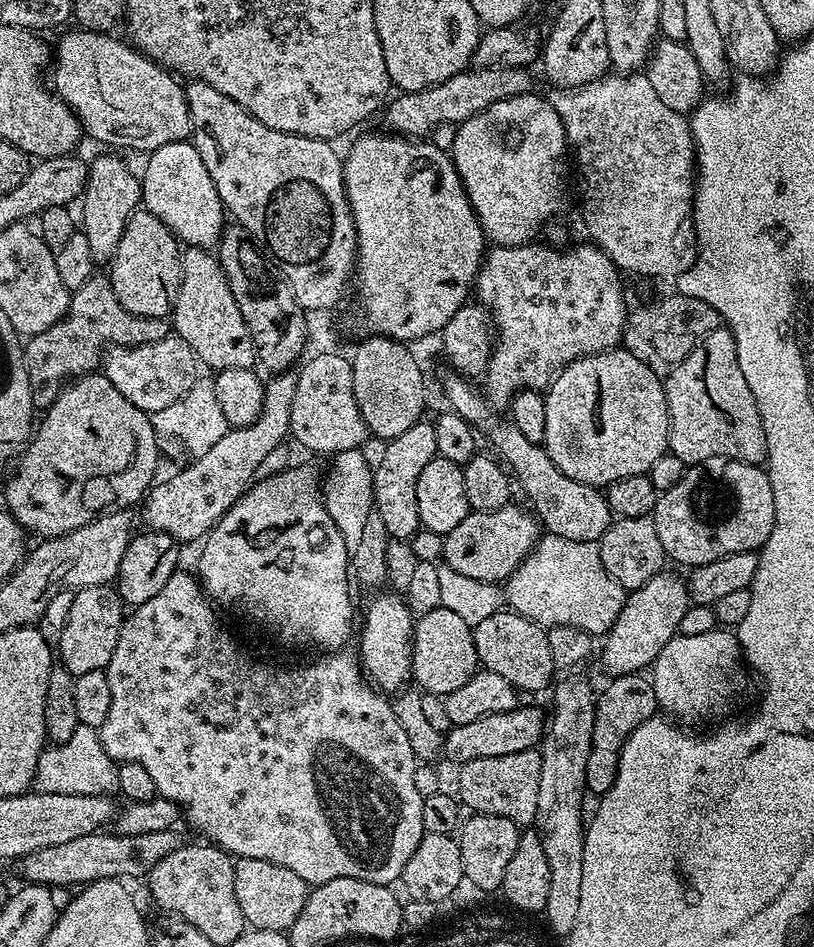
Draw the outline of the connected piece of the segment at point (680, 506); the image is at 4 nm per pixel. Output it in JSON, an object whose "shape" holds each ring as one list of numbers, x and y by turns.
{"shape":[[740,460,721,463,713,472,705,476,685,475,678,486,659,493,656,509,651,514,654,526,658,526,658,538,662,541,665,557,669,561,677,560,687,566,709,564,718,558,726,558,739,552,756,552,764,543,776,525,774,510,774,490,770,486,770,478,763,467,755,464,743,464]]}

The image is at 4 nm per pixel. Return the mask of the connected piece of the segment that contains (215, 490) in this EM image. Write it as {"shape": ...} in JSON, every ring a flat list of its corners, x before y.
{"shape":[[291,371,273,375,265,383,262,414,255,422,245,428,229,427,228,433,218,438,218,442,214,442,206,454,197,455,192,460,193,464,186,465,169,480,161,479,145,495,142,501,144,520,148,523,145,525,151,531,170,534,177,542,199,541,207,536,226,514,226,510,230,510,230,506,234,506,234,502,238,502,238,498,257,479,256,471,263,466,264,459,284,439,289,439,288,419,295,386,296,377]]}

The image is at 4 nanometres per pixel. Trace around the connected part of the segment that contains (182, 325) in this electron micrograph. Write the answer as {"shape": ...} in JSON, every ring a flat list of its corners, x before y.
{"shape":[[188,246,183,249,180,257,180,289,170,320,175,335,190,344,190,349,205,369,252,368,257,363,256,347,242,318,242,310,238,310,238,302,234,302,234,294,230,294,230,282,219,259,207,248]]}

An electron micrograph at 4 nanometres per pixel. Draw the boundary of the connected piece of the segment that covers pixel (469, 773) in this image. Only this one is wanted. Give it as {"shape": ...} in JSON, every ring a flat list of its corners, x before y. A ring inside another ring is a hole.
{"shape":[[536,748,502,754,498,758,474,758,459,765,456,776,458,799,473,813,494,814,510,818,517,826,532,826,538,814,538,782,542,782,542,758],[460,791,460,792,459,792]]}

